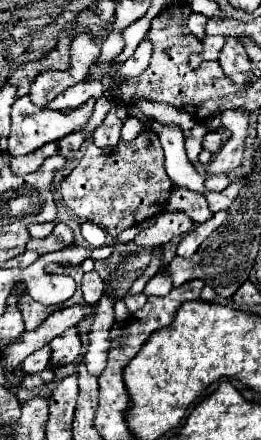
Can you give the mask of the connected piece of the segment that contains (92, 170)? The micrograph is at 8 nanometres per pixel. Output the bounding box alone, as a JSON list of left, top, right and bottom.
[61,130,173,236]

